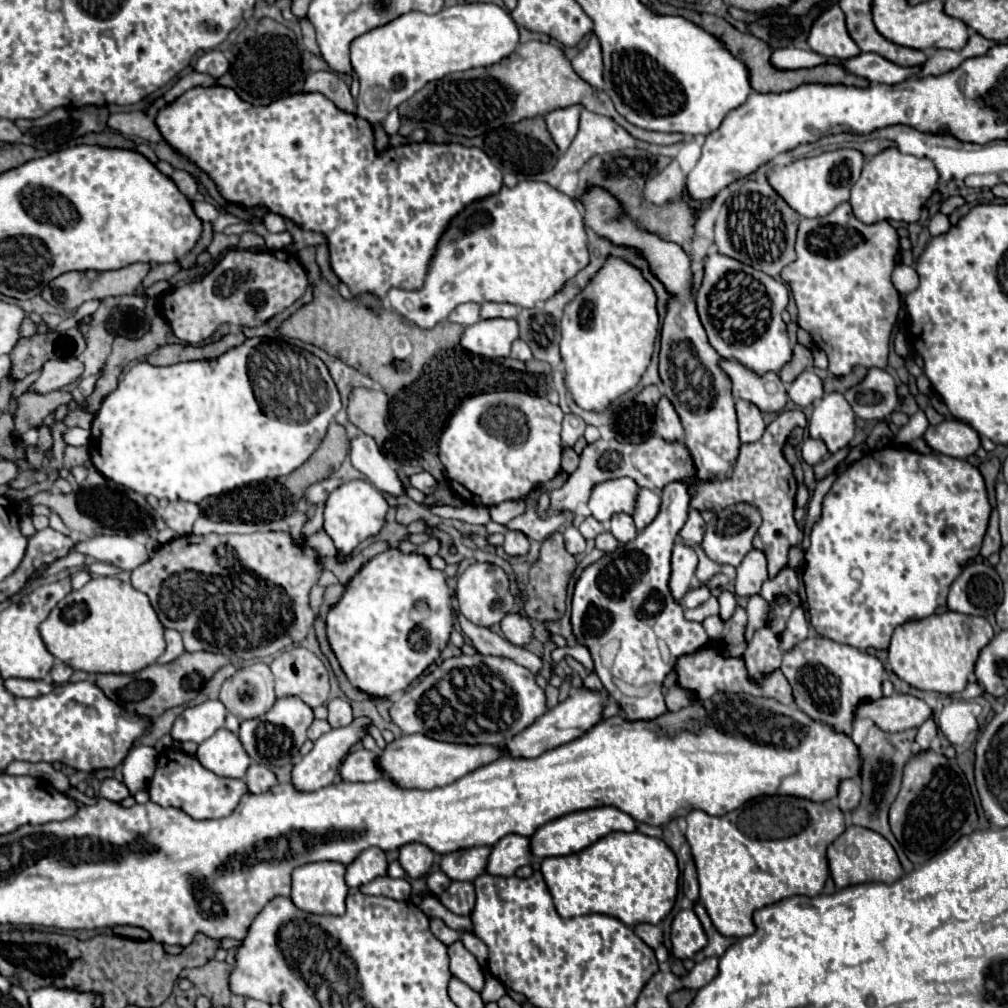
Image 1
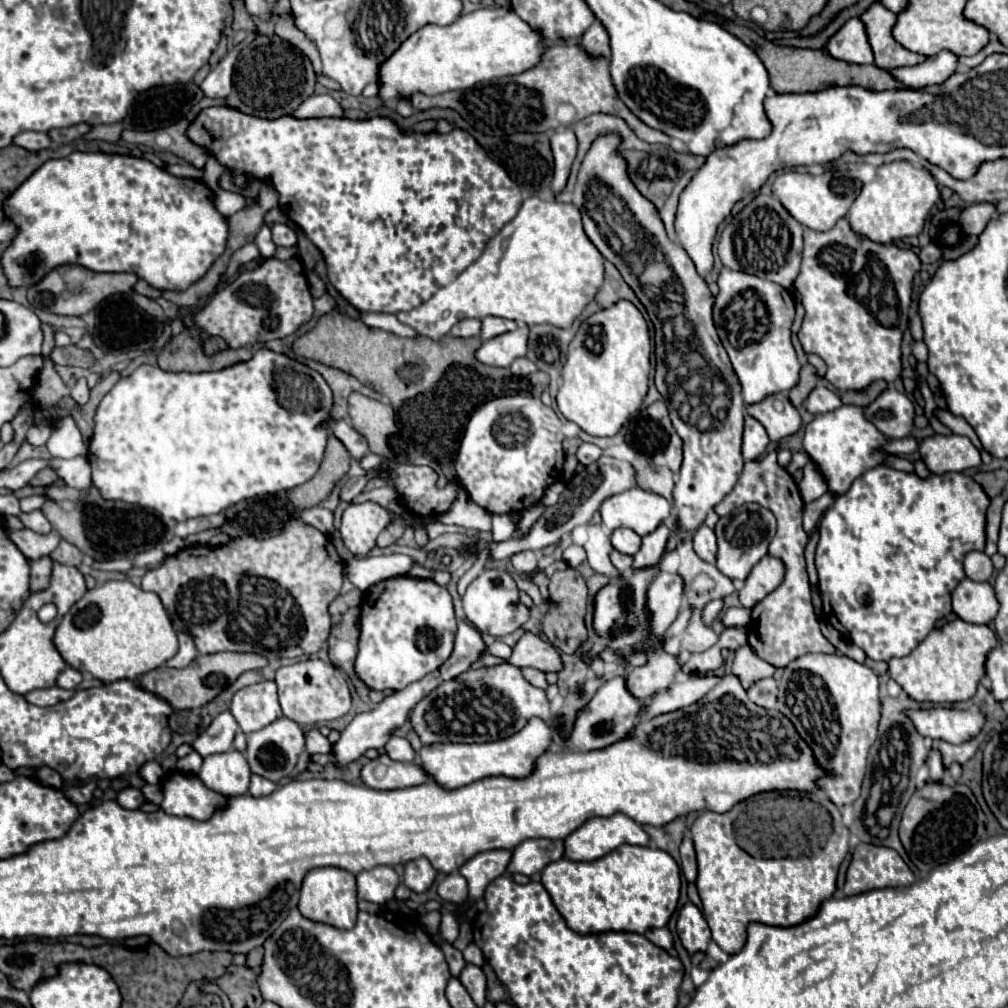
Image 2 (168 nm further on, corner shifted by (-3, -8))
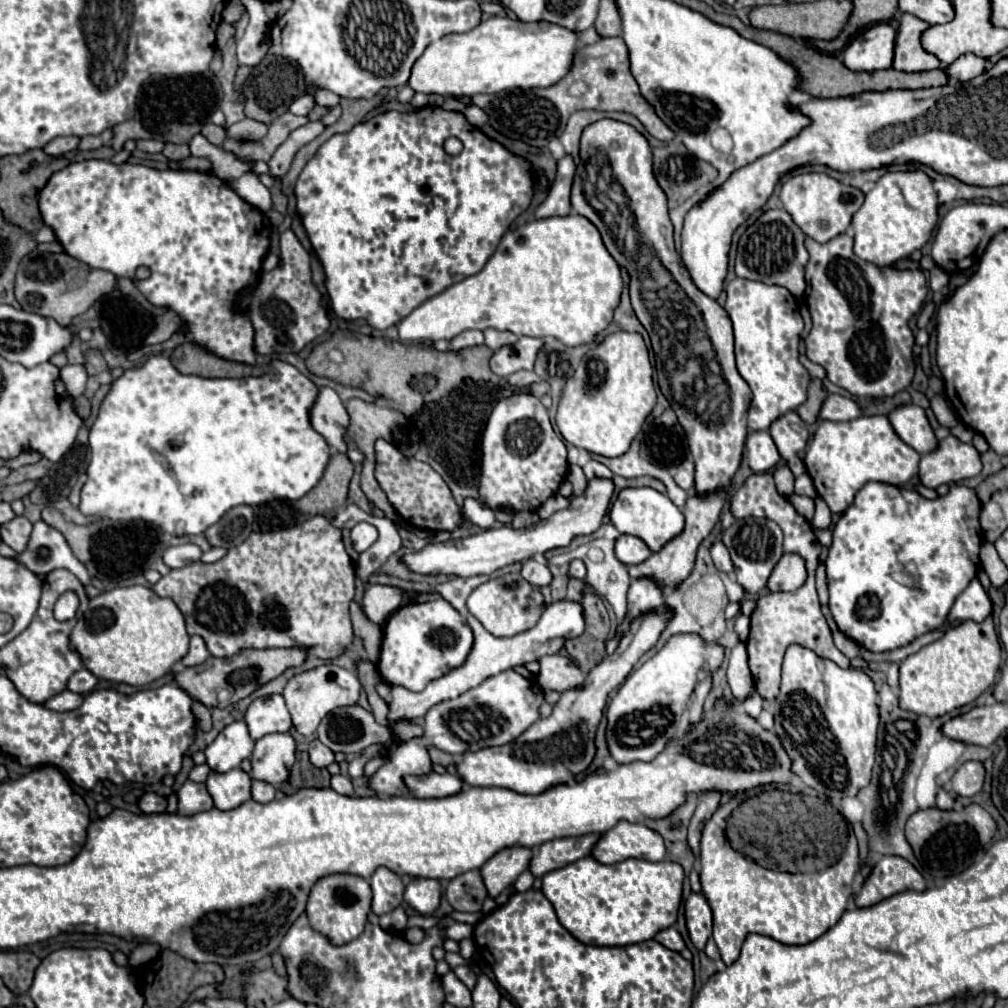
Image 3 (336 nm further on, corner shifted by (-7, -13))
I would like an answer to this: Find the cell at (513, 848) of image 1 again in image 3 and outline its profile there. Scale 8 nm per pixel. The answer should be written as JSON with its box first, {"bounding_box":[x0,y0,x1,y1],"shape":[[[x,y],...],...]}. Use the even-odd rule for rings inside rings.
{"bounding_box":[529,835,599,877],"shape":[[[583,835],[583,837],[565,837],[543,843],[537,853],[531,857],[529,871],[533,877],[543,877],[549,871],[561,869],[581,857],[587,857],[593,843],[599,835]]]}

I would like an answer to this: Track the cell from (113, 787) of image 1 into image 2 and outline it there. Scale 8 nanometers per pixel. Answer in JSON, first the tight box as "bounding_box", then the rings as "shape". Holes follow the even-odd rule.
{"bounding_box":[117,788,145,810],"shape":[[[125,788],[119,792],[117,802],[129,810],[135,810],[135,808],[141,808],[145,804],[145,796],[137,788]]]}

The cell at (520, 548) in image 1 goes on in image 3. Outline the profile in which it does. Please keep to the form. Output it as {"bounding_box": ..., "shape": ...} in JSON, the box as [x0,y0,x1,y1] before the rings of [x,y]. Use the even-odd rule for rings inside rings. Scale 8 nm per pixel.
{"bounding_box":[521,559,551,587],"shape":[[[527,559],[523,561],[523,567],[521,567],[521,575],[527,583],[535,585],[535,587],[541,587],[541,585],[549,585],[551,583],[551,571],[545,563],[537,561],[537,559]]]}

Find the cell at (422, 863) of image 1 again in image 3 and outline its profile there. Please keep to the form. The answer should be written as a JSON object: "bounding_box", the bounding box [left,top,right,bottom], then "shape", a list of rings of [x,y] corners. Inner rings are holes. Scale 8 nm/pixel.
{"bounding_box":[405,877,441,913],"shape":[[[415,877],[405,889],[405,903],[419,913],[433,913],[439,907],[441,885],[437,879]]]}

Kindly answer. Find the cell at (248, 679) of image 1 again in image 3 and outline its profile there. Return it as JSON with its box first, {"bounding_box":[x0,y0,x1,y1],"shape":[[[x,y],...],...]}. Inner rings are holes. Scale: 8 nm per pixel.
{"bounding_box":[245,693,291,739],"shape":[[[275,693],[263,699],[255,699],[245,711],[245,723],[251,739],[261,739],[269,733],[285,733],[291,729],[291,717],[283,695]]]}

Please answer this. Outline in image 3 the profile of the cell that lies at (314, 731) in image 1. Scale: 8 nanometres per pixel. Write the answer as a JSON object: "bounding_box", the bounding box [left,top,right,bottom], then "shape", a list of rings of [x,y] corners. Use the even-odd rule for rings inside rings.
{"bounding_box":[309,739,333,769],"shape":[[[313,739],[309,743],[309,757],[311,757],[311,763],[319,769],[333,763],[333,751],[329,751],[329,747],[325,747],[319,739]]]}

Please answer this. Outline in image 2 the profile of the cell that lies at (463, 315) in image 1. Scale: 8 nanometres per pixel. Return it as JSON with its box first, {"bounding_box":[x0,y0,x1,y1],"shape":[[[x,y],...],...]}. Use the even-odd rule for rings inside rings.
{"bounding_box":[451,320,481,338],"shape":[[[461,320],[457,322],[457,326],[453,326],[451,336],[471,338],[471,336],[479,336],[479,330],[481,330],[481,320]]]}

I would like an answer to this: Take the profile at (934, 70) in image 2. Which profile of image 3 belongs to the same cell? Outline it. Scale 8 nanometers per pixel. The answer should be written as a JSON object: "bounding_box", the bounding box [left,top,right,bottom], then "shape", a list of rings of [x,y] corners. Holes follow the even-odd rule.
{"bounding_box":[941,53,985,81],"shape":[[[965,53],[959,59],[955,59],[953,63],[943,65],[941,69],[953,81],[969,81],[969,79],[973,79],[985,71],[985,59],[975,57],[971,53]]]}

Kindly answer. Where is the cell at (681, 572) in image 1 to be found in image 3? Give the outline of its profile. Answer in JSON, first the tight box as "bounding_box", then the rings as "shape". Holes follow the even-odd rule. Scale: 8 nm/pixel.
{"bounding_box":[455,607,669,795],"shape":[[[669,607],[653,611],[653,615],[633,619],[633,623],[629,623],[629,631],[625,631],[625,639],[617,645],[617,651],[607,655],[597,667],[593,667],[593,671],[589,671],[589,675],[585,675],[585,687],[565,691],[555,703],[553,713],[533,723],[517,737],[517,741],[501,747],[465,751],[455,763],[457,775],[471,787],[505,787],[525,795],[537,795],[557,783],[573,781],[573,777],[583,771],[595,755],[593,737],[609,691],[619,687],[639,657],[657,645],[661,631],[665,631],[665,619],[669,619]]]}

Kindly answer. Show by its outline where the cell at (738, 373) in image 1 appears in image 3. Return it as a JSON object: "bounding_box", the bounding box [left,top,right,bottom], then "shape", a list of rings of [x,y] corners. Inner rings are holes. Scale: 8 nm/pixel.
{"bounding_box":[769,411,809,465],"shape":[[[789,411],[769,427],[769,433],[781,453],[781,457],[791,465],[797,459],[797,453],[805,449],[809,433],[807,425],[801,421],[801,417],[795,411]]]}

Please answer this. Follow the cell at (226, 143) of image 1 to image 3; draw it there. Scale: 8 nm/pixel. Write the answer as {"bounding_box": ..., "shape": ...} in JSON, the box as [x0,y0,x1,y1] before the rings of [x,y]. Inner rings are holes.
{"bounding_box":[295,107,533,329],"shape":[[[425,107],[417,113],[385,111],[371,117],[369,121],[357,123],[347,133],[335,133],[333,137],[329,137],[301,171],[295,183],[295,197],[297,197],[297,213],[301,217],[301,223],[327,275],[325,285],[329,293],[331,311],[341,319],[365,319],[373,329],[387,329],[391,325],[397,325],[401,319],[405,319],[405,315],[409,315],[409,311],[413,311],[413,307],[419,307],[425,299],[445,291],[447,285],[457,283],[481,271],[481,267],[489,261],[489,257],[497,249],[497,241],[501,241],[507,227],[529,207],[533,197],[533,185],[529,175],[529,163],[511,155],[503,145],[491,141],[477,127],[469,125],[461,113],[443,111],[439,107]],[[447,137],[457,137],[459,141],[463,141],[463,151],[459,155],[453,157],[445,153],[443,143]]]}

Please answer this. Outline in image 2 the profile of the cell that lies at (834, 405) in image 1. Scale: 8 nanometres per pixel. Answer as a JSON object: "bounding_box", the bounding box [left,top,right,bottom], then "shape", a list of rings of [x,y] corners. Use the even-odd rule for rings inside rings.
{"bounding_box":[803,406,887,498],"shape":[[[841,406],[827,414],[817,414],[813,422],[805,428],[803,448],[809,454],[809,458],[819,466],[821,476],[827,482],[827,492],[833,498],[839,498],[845,494],[851,484],[863,476],[867,470],[885,464],[887,454],[883,452],[883,446],[887,444],[887,436],[881,434],[873,422],[865,418],[865,412],[857,406]]]}

